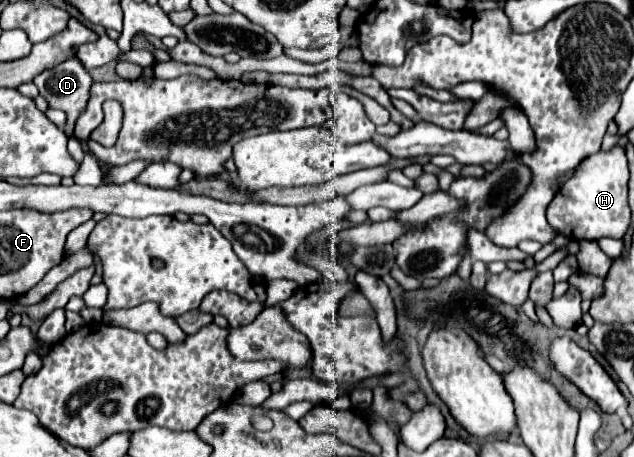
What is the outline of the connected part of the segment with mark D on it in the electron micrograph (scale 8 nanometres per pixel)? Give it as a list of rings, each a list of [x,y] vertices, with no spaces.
[[[67,58],[61,64],[43,70],[33,78],[33,82],[39,88],[39,94],[47,100],[49,108],[57,108],[67,114],[67,122],[61,130],[67,138],[73,138],[75,122],[85,110],[93,86],[93,78],[79,58]]]

